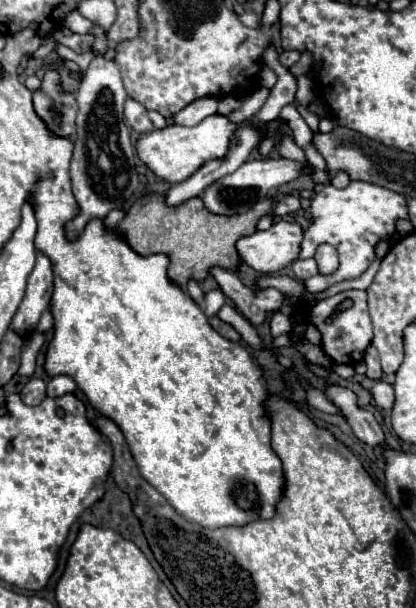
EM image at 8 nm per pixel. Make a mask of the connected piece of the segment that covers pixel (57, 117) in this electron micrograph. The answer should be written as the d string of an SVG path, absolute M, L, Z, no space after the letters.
M48 67L44 71L42 85L32 93L32 101L36 115L46 123L54 137L72 139L76 135L76 97L62 89L56 67Z

